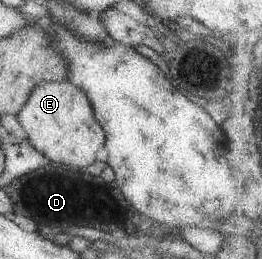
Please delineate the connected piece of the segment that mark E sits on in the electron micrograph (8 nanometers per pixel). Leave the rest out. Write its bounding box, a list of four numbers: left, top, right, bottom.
[16,80,104,168]

